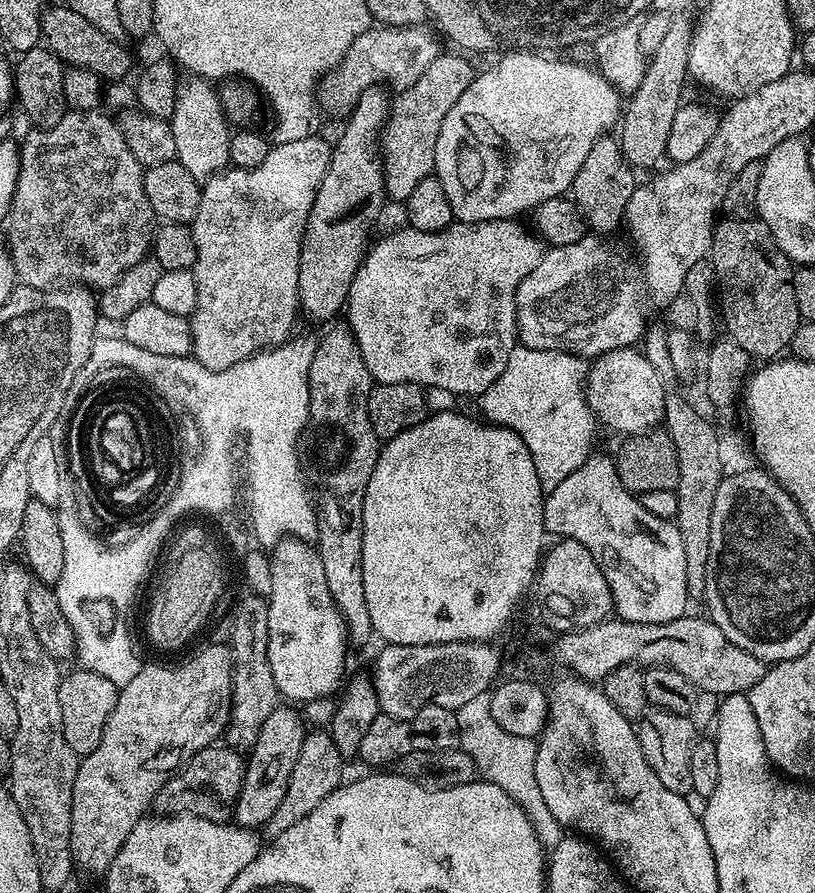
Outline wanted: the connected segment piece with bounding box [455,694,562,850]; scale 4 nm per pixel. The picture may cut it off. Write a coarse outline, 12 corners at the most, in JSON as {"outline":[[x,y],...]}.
{"outline":[[490,695],[455,709],[459,747],[514,798],[545,849],[562,839],[536,745],[494,722]]}

